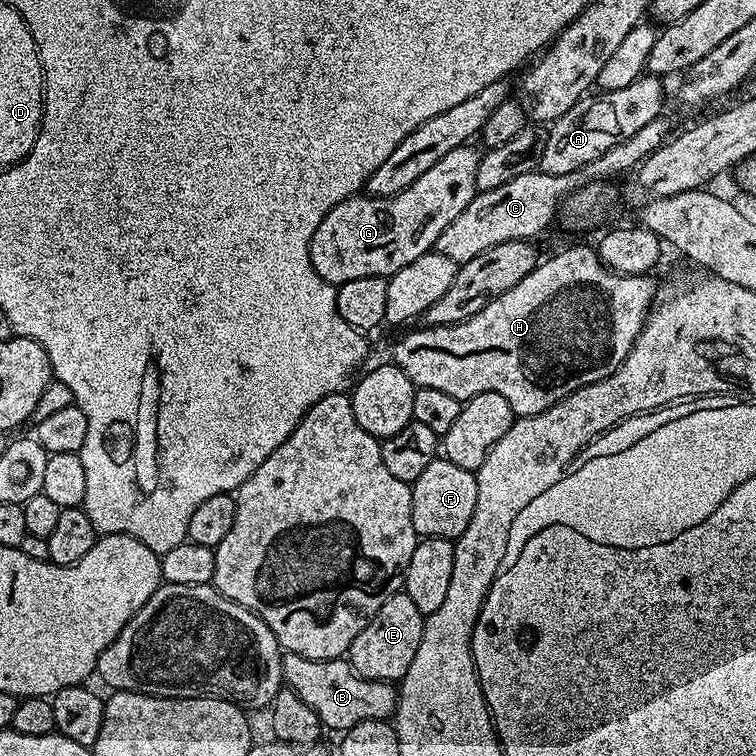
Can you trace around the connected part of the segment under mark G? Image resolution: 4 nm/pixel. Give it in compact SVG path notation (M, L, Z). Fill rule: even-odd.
M471 143L458 146L458 150L450 150L446 158L441 158L435 166L430 166L418 182L406 186L393 196L370 196L367 194L357 194L348 200L343 200L326 218L322 218L322 226L314 230L314 238L310 246L310 258L314 270L318 270L326 283L339 286L346 282L354 282L354 278L370 278L371 276L390 277L402 266L410 266L414 258L422 258L422 254L433 251L438 242L438 234L470 206L470 202L476 197L476 183L478 182L478 162L482 155L479 147Z

